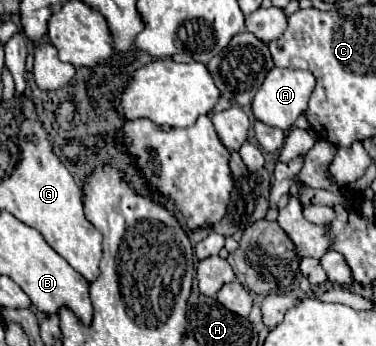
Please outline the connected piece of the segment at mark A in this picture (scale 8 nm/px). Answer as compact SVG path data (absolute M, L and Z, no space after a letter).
M274 67L268 73L268 77L264 79L264 83L258 89L258 93L254 95L254 101L252 101L254 117L258 121L262 121L264 125L270 125L270 127L278 127L282 131L288 131L294 125L294 121L298 119L298 115L302 115L306 111L310 93L314 91L314 83L316 83L316 79L308 71Z

